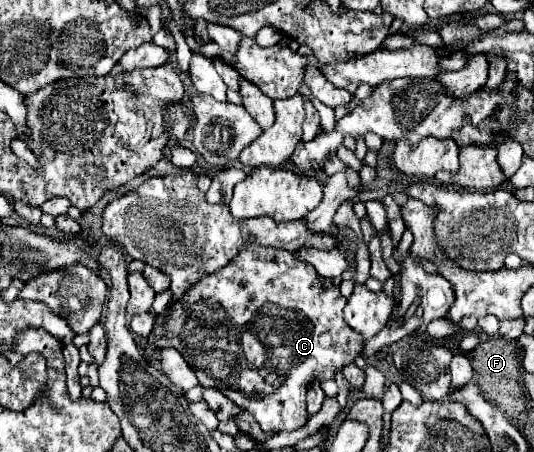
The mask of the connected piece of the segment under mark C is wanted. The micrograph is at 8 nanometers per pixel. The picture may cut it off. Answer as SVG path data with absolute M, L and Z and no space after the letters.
M251 240L247 246L241 248L243 252L231 260L225 268L205 276L203 280L199 280L179 302L173 304L171 308L171 314L167 316L167 336L161 338L157 342L157 348L169 348L173 346L175 350L179 350L183 354L183 358L187 360L187 364L193 368L193 372L197 374L199 378L199 384L203 388L215 388L219 390L221 394L225 394L229 400L233 400L239 408L247 410L249 414L255 416L255 422L261 426L263 432L273 432L273 434L279 434L279 432L291 432L291 430L297 430L301 426L307 424L309 420L309 414L307 414L307 386L315 380L319 382L325 382L325 380L335 380L335 374L337 370L341 370L343 366L351 364L355 360L355 356L361 354L361 348L363 348L363 338L347 326L347 322L343 320L343 308L347 304L347 298L341 296L339 292L339 286L335 286L331 280L319 276L319 272L315 272L315 268L311 264L305 264L301 260L297 260L291 252L283 252L283 250L277 250L277 248L261 248L255 244L255 240Z

